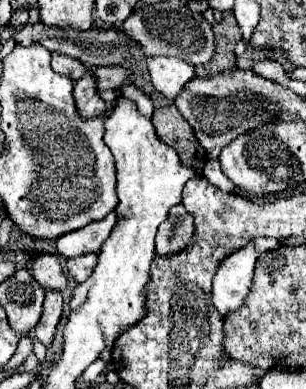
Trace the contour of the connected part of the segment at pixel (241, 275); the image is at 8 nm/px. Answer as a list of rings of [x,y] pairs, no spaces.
[[[256,238],[220,264],[212,284],[212,302],[224,318],[248,298],[258,256],[266,250],[274,250],[278,244],[274,238]]]

